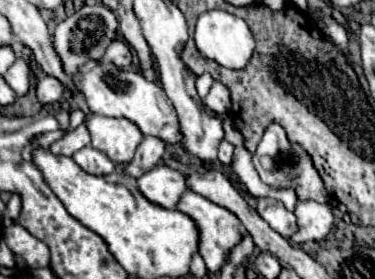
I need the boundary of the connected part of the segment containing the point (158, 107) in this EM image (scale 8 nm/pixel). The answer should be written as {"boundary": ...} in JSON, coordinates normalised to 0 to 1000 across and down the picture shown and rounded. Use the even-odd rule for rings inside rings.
{"boundary":[[[240,211],[208,247],[208,283],[213,283],[219,333],[245,405],[283,412],[283,419],[331,419],[363,441],[384,484],[427,491],[443,513],[480,513],[485,484],[480,484],[475,427],[464,419],[464,384],[453,355],[443,348],[427,305],[389,290],[379,262],[352,254],[352,247],[331,254],[331,247],[315,247],[304,226]]]}

